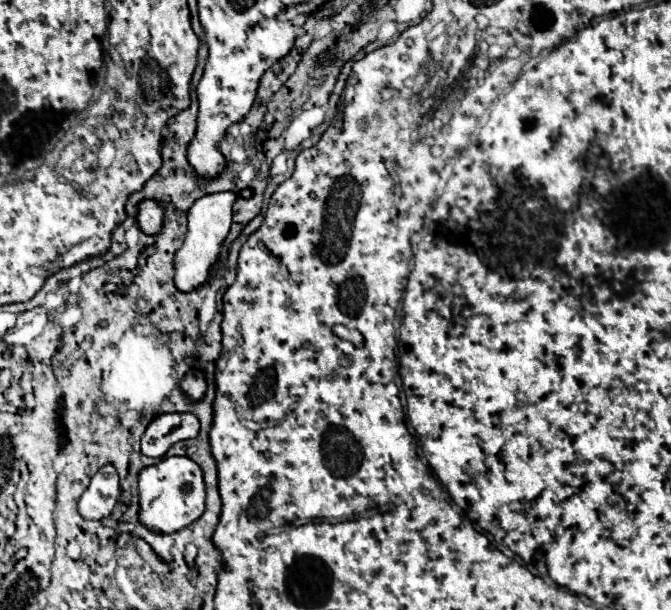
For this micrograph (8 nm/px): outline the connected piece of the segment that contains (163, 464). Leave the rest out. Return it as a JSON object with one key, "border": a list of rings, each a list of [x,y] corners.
{"border":[[[187,456],[163,458],[161,462],[143,468],[139,474],[139,520],[159,532],[175,532],[179,526],[189,526],[205,510],[205,482],[201,468]]]}

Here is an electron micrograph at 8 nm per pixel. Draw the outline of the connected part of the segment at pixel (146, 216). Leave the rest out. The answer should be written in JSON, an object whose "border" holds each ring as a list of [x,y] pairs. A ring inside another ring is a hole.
{"border":[[[144,200],[139,204],[137,225],[147,234],[157,234],[161,231],[164,209],[155,200]]]}

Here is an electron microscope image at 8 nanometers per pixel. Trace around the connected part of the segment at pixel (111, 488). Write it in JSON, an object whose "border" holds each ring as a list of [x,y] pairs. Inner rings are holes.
{"border":[[[105,464],[89,484],[89,490],[79,500],[79,512],[87,520],[101,520],[109,516],[117,504],[119,476],[113,464]]]}

